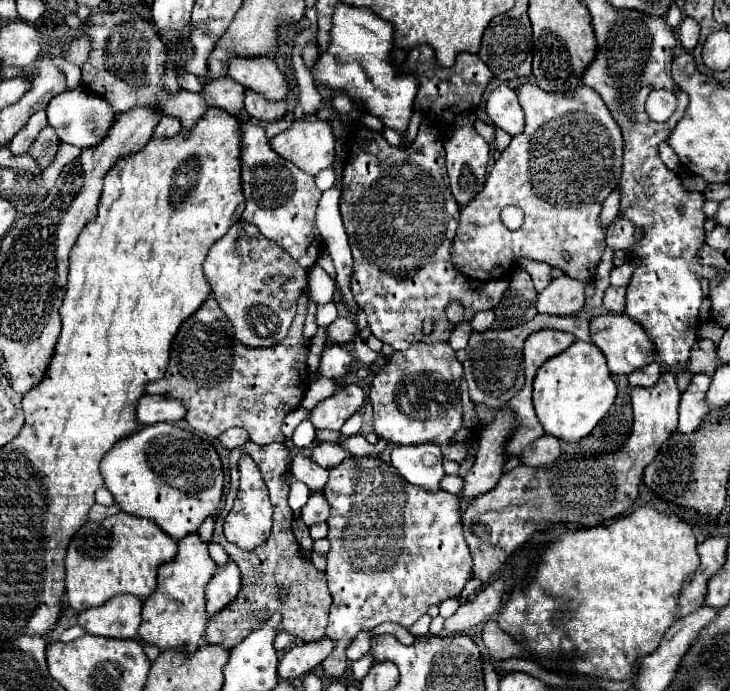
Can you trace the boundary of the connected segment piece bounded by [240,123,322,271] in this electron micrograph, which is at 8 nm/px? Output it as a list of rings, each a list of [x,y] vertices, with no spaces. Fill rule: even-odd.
[[[244,123],[240,129],[240,169],[242,169],[242,191],[246,197],[246,209],[242,221],[256,225],[264,237],[278,243],[288,251],[306,271],[316,265],[322,245],[312,245],[318,239],[314,215],[320,199],[320,189],[314,185],[314,177],[304,175],[294,163],[282,159],[272,151],[264,127]]]

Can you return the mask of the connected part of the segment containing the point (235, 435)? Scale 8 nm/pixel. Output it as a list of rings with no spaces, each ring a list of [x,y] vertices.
[[[228,429],[220,435],[220,443],[228,449],[242,447],[246,441],[250,441],[250,437],[248,437],[248,431],[244,431],[244,429]]]

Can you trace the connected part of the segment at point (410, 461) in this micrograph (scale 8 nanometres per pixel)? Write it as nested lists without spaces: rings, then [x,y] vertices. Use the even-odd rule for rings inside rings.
[[[396,445],[392,451],[392,467],[412,485],[428,491],[440,489],[442,451],[438,445]]]

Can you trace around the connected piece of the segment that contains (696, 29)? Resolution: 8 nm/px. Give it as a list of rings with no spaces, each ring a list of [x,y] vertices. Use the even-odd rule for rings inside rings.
[[[686,17],[686,19],[682,21],[680,29],[678,29],[678,39],[680,39],[682,47],[684,47],[686,51],[692,51],[692,49],[696,47],[696,43],[698,43],[698,37],[700,37],[700,25],[698,25],[694,19]]]

